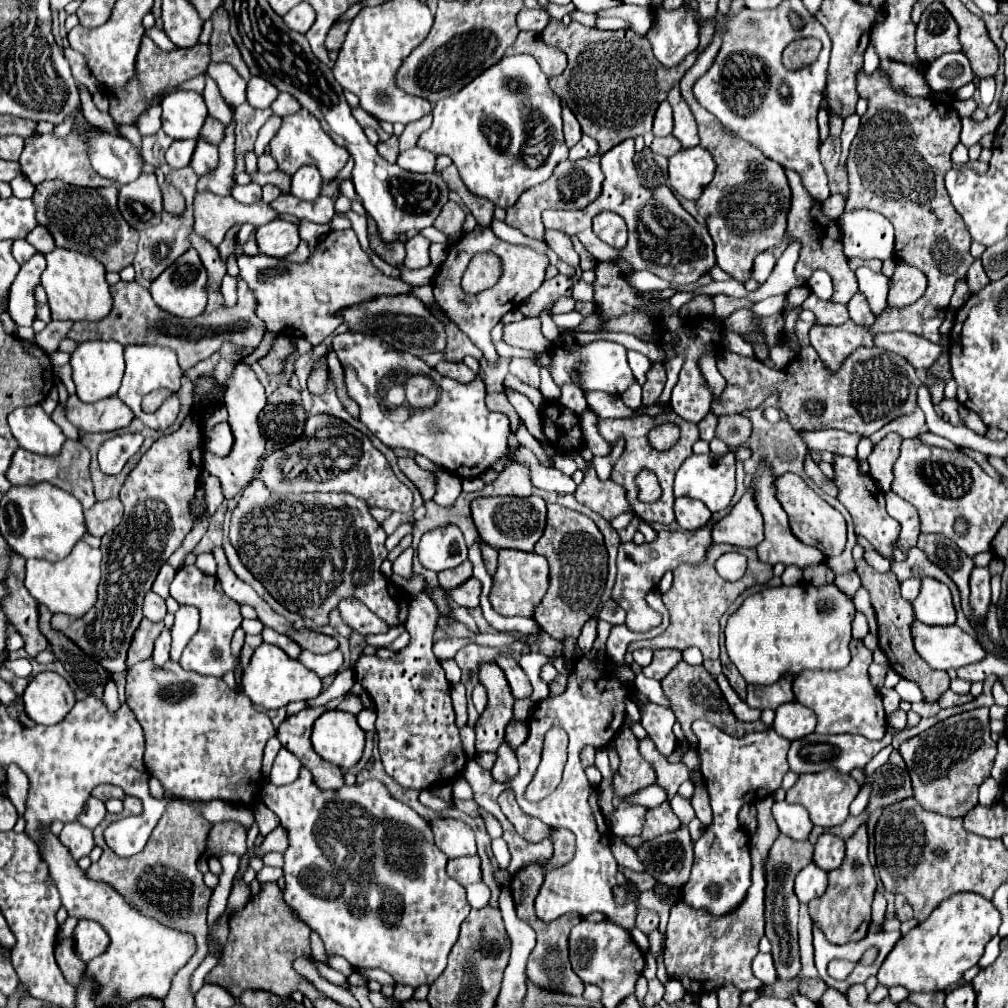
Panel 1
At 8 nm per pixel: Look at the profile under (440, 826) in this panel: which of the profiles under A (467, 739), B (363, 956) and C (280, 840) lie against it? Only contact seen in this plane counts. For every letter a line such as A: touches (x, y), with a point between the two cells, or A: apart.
A: apart
B: touches (435, 842)
C: apart

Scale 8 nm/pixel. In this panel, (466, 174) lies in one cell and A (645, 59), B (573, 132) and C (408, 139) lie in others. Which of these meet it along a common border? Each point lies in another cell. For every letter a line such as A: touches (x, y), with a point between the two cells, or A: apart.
A: touches (554, 91)
B: touches (562, 127)
C: touches (426, 129)

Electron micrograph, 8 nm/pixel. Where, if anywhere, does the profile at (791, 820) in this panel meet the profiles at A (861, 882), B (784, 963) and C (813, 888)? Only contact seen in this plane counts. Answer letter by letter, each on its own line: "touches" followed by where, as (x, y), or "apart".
A: apart
B: touches (791, 838)
C: apart

